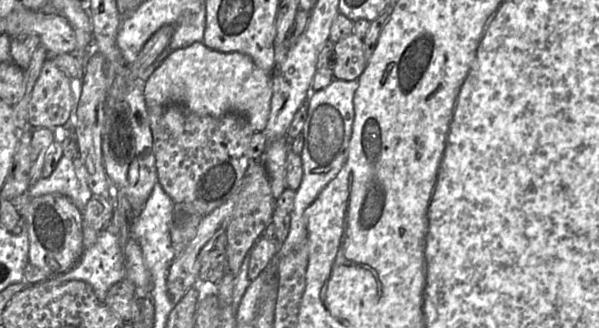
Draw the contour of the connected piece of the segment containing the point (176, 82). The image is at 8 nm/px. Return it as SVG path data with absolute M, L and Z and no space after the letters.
M204 42L172 51L143 87L147 109L178 105L198 114L221 117L228 113L244 116L256 133L264 131L270 115L271 75L242 53L209 49Z

